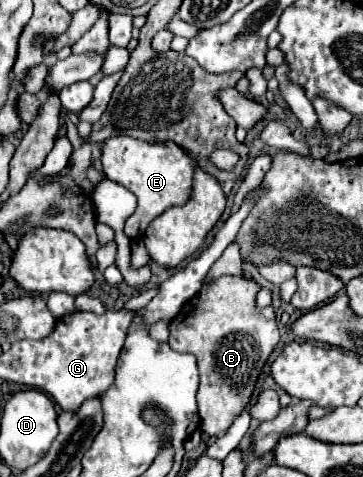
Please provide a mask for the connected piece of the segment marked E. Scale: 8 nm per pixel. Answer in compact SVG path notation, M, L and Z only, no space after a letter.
M111 137L103 145L103 173L115 181L127 187L131 193L137 195L139 205L137 211L129 217L125 223L125 235L129 239L141 239L147 231L147 225L165 209L183 205L191 197L191 185L193 185L193 173L197 167L197 159L193 159L183 147L175 143L147 143L131 137Z

